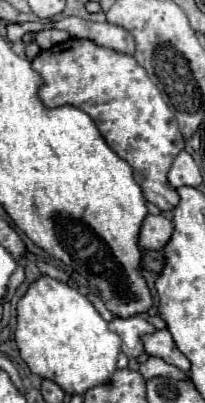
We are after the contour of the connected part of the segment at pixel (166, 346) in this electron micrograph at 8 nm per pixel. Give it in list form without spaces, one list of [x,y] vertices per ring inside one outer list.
[[[155,331],[155,333],[149,333],[149,335],[143,335],[141,337],[141,343],[143,343],[143,349],[147,355],[151,357],[159,357],[163,359],[165,363],[169,365],[175,365],[179,367],[181,371],[189,371],[189,361],[185,359],[185,355],[181,355],[181,351],[175,347],[169,331]]]

